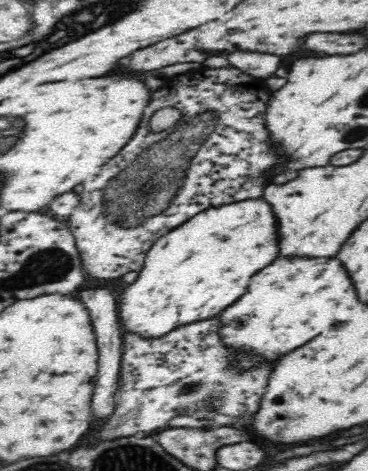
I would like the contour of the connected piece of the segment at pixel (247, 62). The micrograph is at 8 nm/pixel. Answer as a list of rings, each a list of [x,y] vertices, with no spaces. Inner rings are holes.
[[[232,51],[227,57],[230,64],[234,67],[246,71],[254,77],[270,77],[274,75],[276,67],[280,65],[278,55],[270,53],[258,53],[258,51]]]

